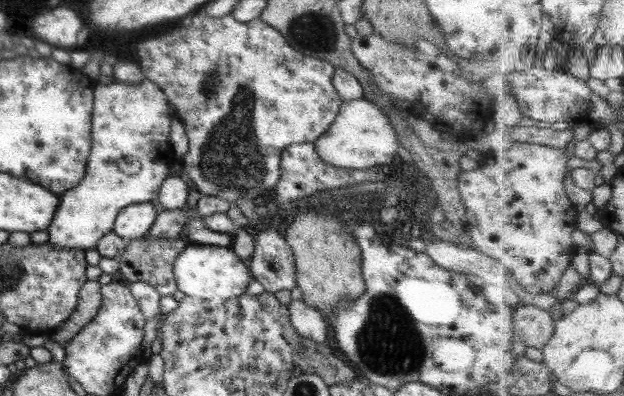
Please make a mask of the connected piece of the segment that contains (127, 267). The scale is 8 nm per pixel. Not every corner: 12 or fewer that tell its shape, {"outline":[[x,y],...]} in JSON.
{"outline":[[182,237],[128,240],[117,259],[128,284],[160,297],[177,290],[173,262]]}

